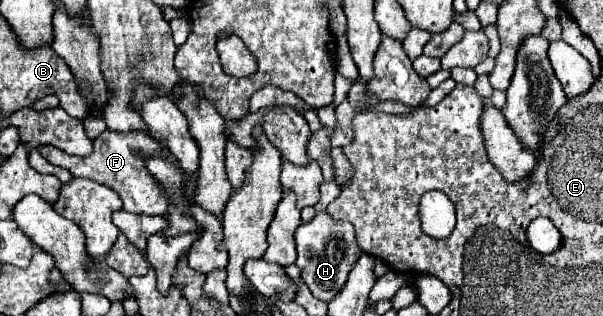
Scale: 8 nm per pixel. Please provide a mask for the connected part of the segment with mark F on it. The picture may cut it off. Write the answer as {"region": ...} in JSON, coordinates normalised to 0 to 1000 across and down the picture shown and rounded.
{"region":[[[172,411],[166,424],[166,437],[156,449],[156,481],[139,500],[113,494],[100,468],[66,462],[66,487],[73,487],[73,500],[80,500],[83,519],[116,538],[116,551],[126,563],[146,563],[146,570],[156,570],[163,582],[186,595],[202,627],[206,665],[212,665],[219,677],[242,677],[242,684],[272,677],[272,665],[279,658],[279,627],[275,627],[272,601],[265,601],[265,589],[259,582],[259,570],[252,563],[245,532],[239,525],[239,500],[226,494],[226,475],[232,475],[239,487],[259,487],[259,481],[265,481],[265,456],[235,418],[192,424],[186,411]]]}

